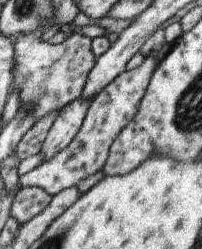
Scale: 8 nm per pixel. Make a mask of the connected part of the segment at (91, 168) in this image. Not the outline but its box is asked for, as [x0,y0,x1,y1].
[18,52,158,196]

